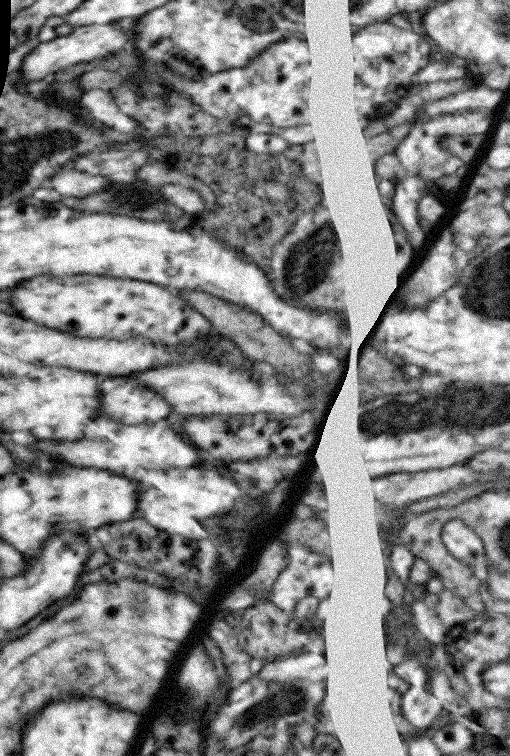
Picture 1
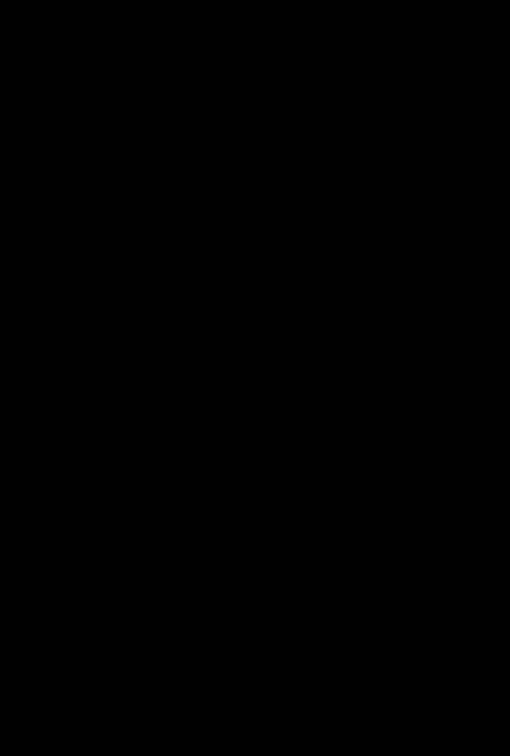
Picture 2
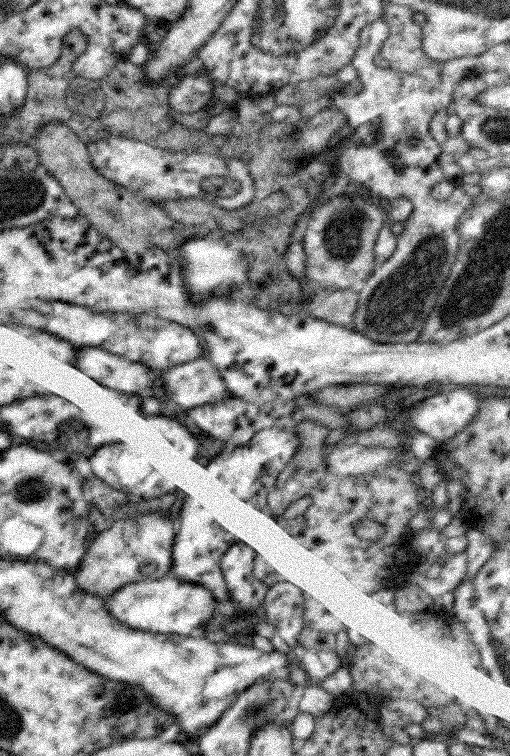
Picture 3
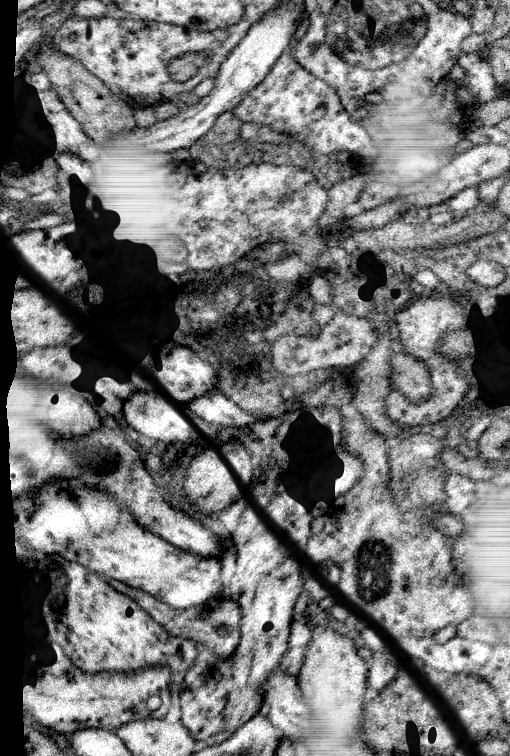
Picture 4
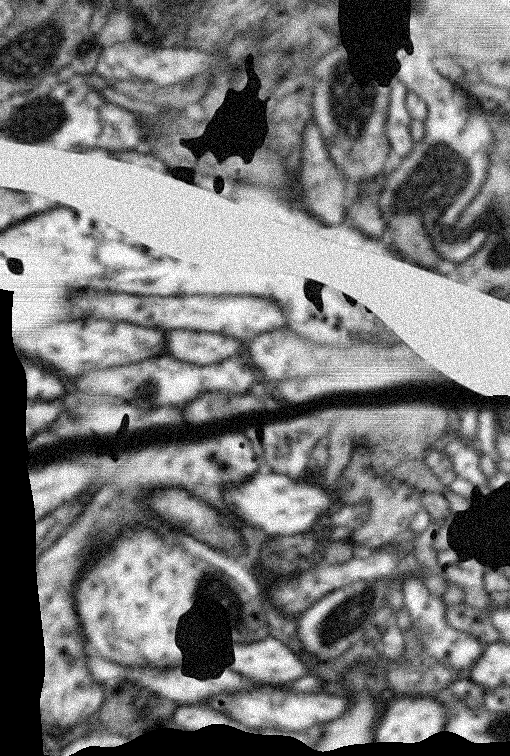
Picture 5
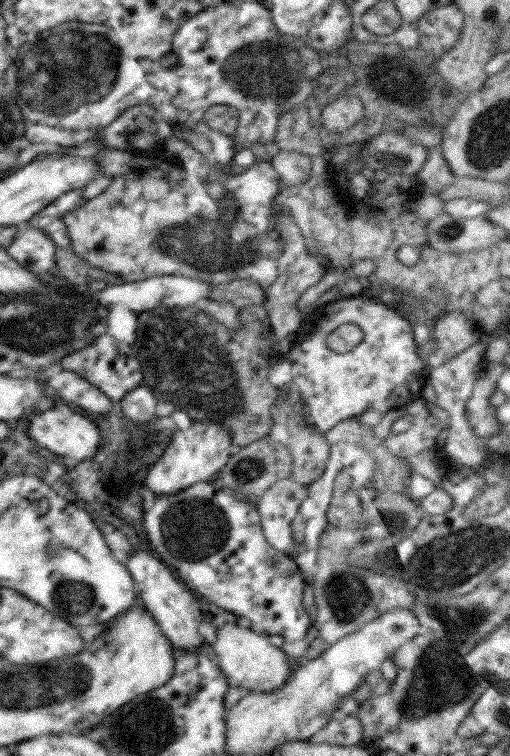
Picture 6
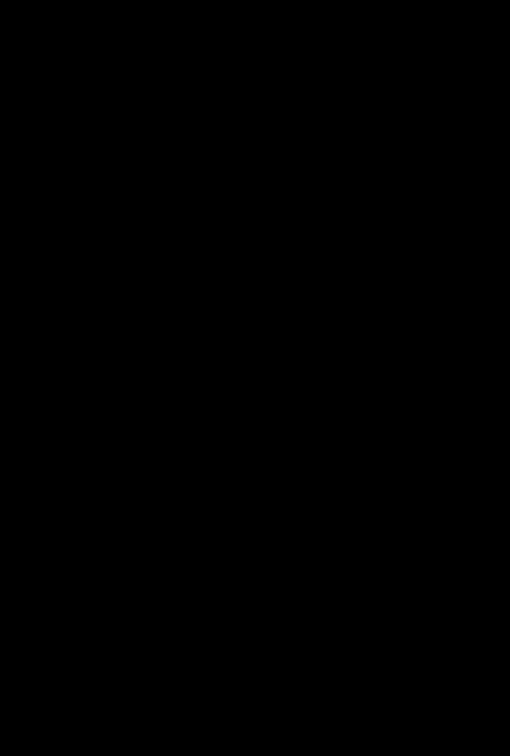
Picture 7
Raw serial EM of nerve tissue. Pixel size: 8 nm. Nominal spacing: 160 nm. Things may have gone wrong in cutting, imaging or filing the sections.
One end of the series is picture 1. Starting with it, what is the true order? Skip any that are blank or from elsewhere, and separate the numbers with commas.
1, 5, 3, 4, 6

